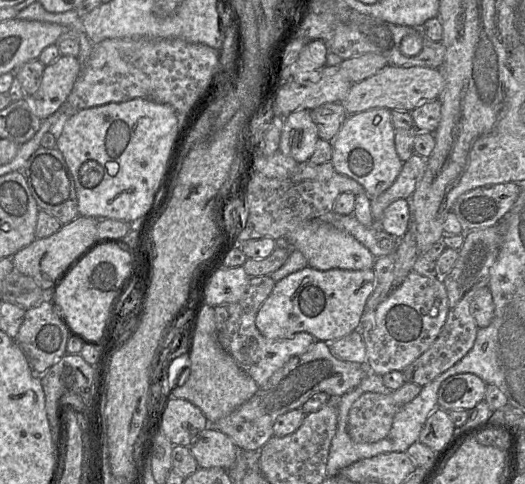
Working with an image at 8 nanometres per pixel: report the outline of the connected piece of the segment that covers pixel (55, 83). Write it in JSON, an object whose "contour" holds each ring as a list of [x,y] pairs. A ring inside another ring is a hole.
{"contour":[[[60,54],[57,60],[45,66],[38,90],[32,96],[25,95],[41,120],[54,114],[66,101],[79,73],[80,62],[74,56]]]}

